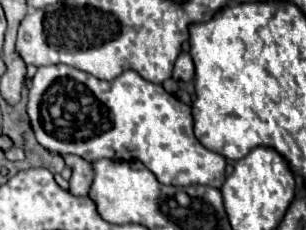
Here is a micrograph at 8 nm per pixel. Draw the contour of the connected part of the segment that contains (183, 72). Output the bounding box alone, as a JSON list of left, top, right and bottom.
[173,52,193,82]

